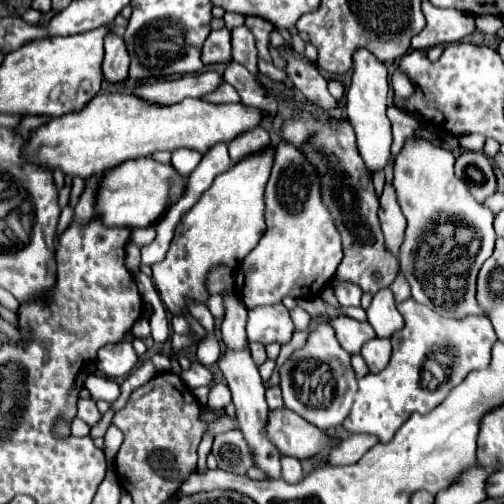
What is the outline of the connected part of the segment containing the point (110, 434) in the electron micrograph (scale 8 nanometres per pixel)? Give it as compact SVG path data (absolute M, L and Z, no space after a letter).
M110 424L108 430L106 430L106 436L104 436L104 442L106 442L106 448L104 448L106 456L108 456L108 458L116 456L118 448L120 448L120 444L122 444L122 432L120 432L114 424Z

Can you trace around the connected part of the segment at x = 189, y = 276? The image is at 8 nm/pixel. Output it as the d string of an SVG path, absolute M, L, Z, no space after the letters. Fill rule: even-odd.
M274 148L254 152L238 160L228 172L216 176L212 186L202 198L182 216L176 226L176 236L166 252L166 258L152 266L152 278L160 292L162 302L172 314L180 314L186 304L184 298L196 298L206 302L206 276L216 264L236 268L244 254L248 254L262 238L264 224L264 186L268 182L274 162Z

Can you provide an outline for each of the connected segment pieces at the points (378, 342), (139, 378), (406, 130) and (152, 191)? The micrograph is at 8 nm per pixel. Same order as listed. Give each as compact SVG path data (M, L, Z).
M372 338L370 342L366 342L362 346L362 358L366 360L370 372L380 372L388 366L388 358L390 358L390 340L382 340L382 338Z
M144 360L144 362L122 382L122 394L120 394L120 398L112 404L112 410L116 412L120 406L124 406L126 400L128 400L128 394L130 394L134 388L146 384L154 374L156 374L156 370L154 370L154 366L150 364L150 360Z
M390 106L388 108L388 118L392 122L392 136L394 136L394 140L392 140L392 154L396 156L402 150L404 140L410 138L410 136L414 136L416 134L416 128L420 124L412 116L400 112L396 106Z
M136 158L128 160L100 178L100 186L96 190L96 216L112 228L144 228L154 226L160 216L168 212L172 204L184 192L184 178L170 166L160 164L152 158Z

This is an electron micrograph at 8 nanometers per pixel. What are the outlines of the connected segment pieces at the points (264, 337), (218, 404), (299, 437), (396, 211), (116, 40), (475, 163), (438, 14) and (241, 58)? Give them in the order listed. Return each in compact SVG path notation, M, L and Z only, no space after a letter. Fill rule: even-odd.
M284 304L260 306L260 308L248 310L246 334L250 342L258 340L262 344L272 344L272 342L286 344L292 332L294 332L294 324Z
M214 382L210 386L210 396L208 396L208 406L212 408L224 408L232 402L230 398L230 388L224 382Z
M288 408L272 410L268 414L266 438L278 446L280 454L294 458L310 458L320 450L326 450L328 436L322 434L316 426L300 418Z
M386 182L382 196L380 196L378 218L382 224L382 232L384 232L388 250L398 256L398 248L402 244L402 236L404 236L404 228L406 228L406 218L400 212L400 206L398 206L396 194L394 194L394 186L390 182Z
M108 32L104 38L104 62L102 62L102 72L104 78L110 82L122 82L128 78L128 66L130 66L130 56L124 46L124 38L118 36L116 32Z
M462 152L456 158L456 176L468 186L478 202L484 202L498 190L492 160L484 152Z
M430 2L422 4L422 12L426 16L426 28L412 38L414 50L428 50L438 44L452 44L462 40L472 32L474 18L460 10L442 10L432 6Z
M238 26L232 30L232 60L242 64L250 74L258 78L258 66L256 66L256 44L254 34L246 26Z

